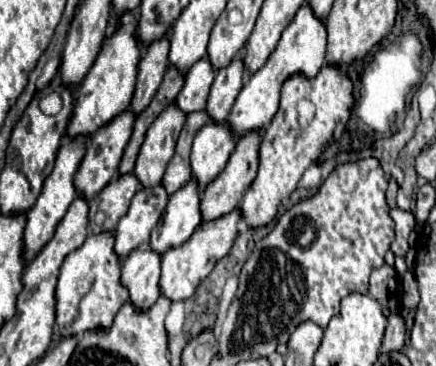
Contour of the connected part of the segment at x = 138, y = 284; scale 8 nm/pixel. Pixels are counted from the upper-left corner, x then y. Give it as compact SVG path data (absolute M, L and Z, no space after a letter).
M137 248L123 260L121 280L129 290L129 300L139 310L147 310L161 296L159 276L161 254L151 248Z

